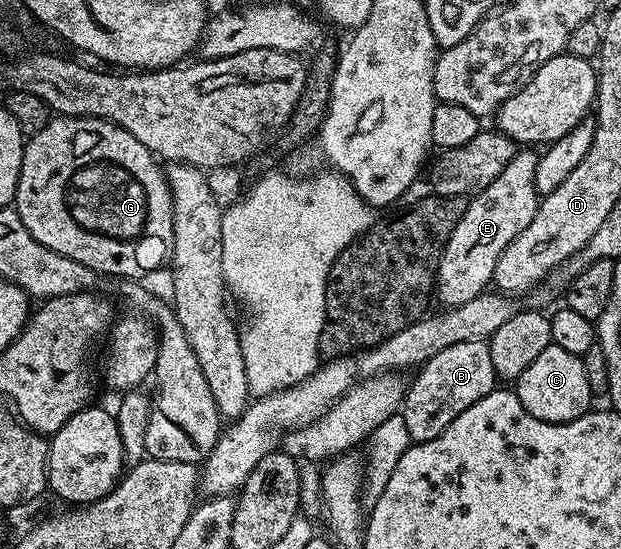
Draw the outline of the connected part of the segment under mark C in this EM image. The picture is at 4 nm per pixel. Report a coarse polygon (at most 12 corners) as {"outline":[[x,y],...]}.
{"outline":[[551,343],[514,381],[541,422],[592,411],[582,356]]}

